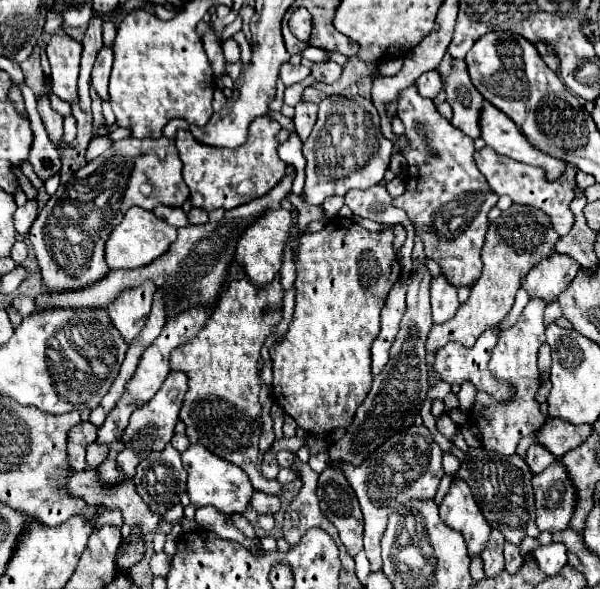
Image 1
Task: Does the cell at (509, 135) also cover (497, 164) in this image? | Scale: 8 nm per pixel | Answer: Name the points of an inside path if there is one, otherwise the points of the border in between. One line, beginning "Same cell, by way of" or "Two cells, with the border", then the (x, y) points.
Two cells, with the border (487, 146), (494, 149), (499, 155), (543, 168), (544, 172), (547, 172), (548, 180), (555, 180), (562, 176), (563, 171), (566, 169), (565, 162)

